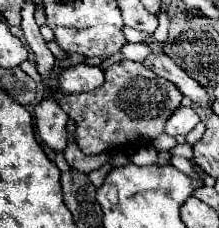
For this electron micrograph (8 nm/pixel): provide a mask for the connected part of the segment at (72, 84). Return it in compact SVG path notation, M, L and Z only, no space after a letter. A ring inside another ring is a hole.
M77 65L71 69L65 69L59 77L59 89L61 91L71 91L71 93L83 93L83 91L93 91L101 87L105 81L105 71L101 67L93 65Z

